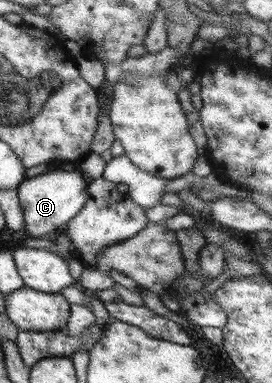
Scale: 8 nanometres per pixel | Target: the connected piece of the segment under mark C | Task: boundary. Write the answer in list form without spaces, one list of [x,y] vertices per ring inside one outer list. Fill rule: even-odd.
[[[78,169],[73,171],[54,170],[21,180],[16,185],[18,202],[22,213],[22,229],[35,241],[44,241],[46,237],[57,233],[57,227],[63,227],[81,209],[86,198],[86,183]]]

